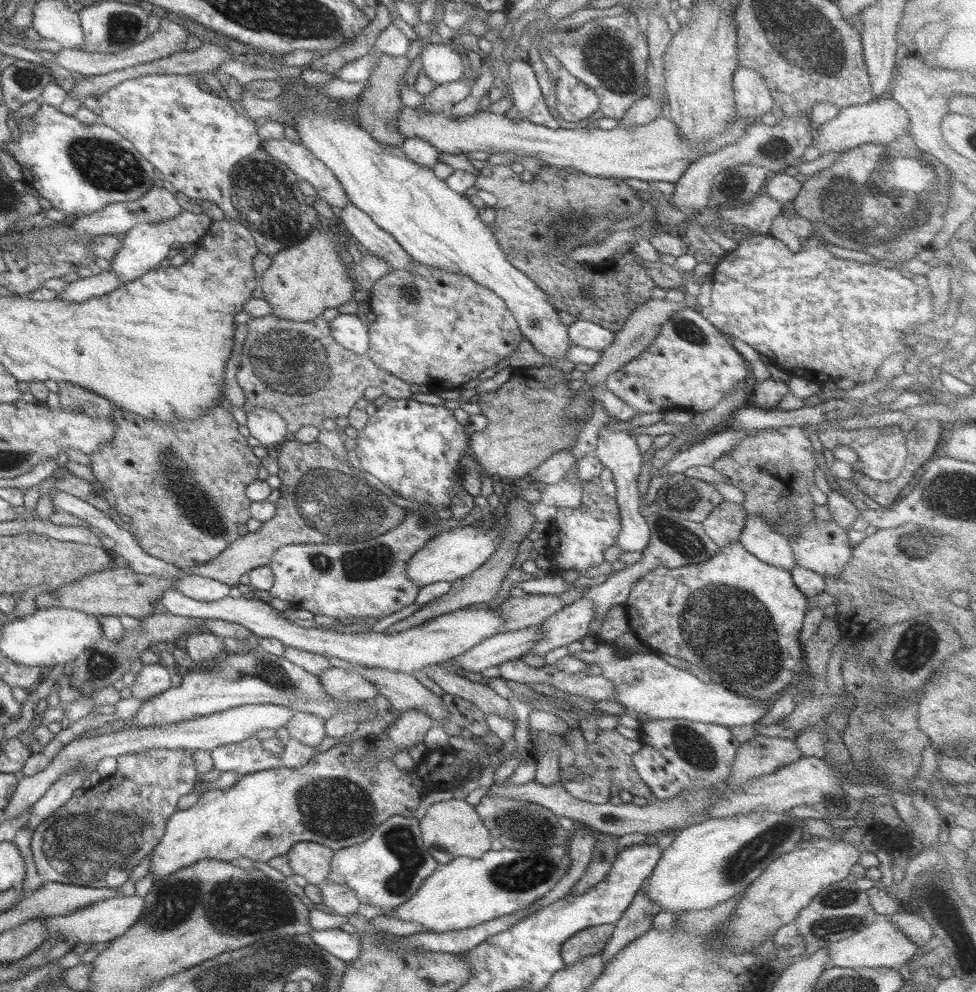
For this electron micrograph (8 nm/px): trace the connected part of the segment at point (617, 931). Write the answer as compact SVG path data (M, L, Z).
M639 888L629 906L622 912L622 916L615 922L612 933L601 951L603 965L611 961L613 954L647 932L652 927L652 918L659 911L658 906L651 899L647 899Z

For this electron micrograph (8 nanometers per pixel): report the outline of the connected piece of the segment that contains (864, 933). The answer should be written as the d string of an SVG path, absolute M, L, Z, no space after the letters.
M880 916L878 920L864 926L861 930L832 942L828 945L827 968L889 968L899 970L904 963L916 958L918 946L913 944L902 932L899 932L887 916Z

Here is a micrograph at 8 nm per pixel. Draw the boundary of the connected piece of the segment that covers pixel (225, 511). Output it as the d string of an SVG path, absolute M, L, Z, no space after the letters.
M219 405L201 413L201 417L195 421L175 421L175 423L157 423L139 419L136 415L129 412L119 411L112 416L113 423L116 424L110 444L104 444L97 452L89 456L86 464L101 485L102 497L119 514L129 516L131 521L127 525L128 531L132 534L135 542L149 555L167 564L175 566L177 569L187 570L192 566L203 564L212 560L224 548L227 548L234 540L248 533L246 522L250 519L249 505L250 500L245 496L245 488L257 479L257 472L260 468L260 460L251 453L251 447L245 443L245 437L237 431L237 425L232 415Z

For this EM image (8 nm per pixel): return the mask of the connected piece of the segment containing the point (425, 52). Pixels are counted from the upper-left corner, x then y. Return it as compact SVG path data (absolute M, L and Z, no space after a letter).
M425 42L420 54L421 70L436 86L453 82L462 76L461 58L448 44Z

